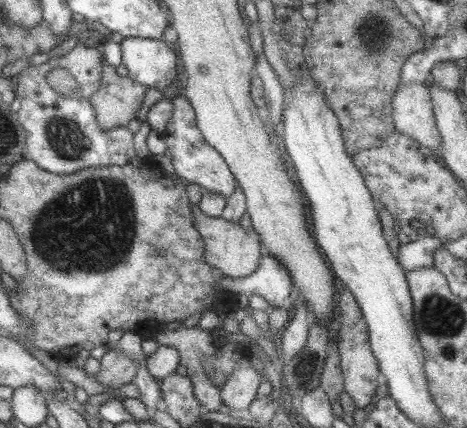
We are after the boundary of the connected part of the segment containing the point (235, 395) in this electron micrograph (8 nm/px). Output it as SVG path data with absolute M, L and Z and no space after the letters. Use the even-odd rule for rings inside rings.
M249 358L237 364L221 388L220 398L227 412L247 409L255 399L257 388L262 381Z

